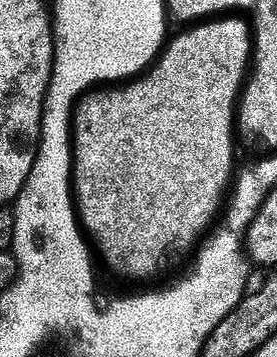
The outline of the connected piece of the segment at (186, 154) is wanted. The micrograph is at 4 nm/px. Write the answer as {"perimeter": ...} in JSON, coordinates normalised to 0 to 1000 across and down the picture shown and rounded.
{"perimeter":[[[794,48],[776,59],[726,62],[718,70],[697,73],[679,84],[693,81],[697,87],[679,87],[668,98],[643,101],[639,109],[596,137],[592,157],[581,160],[578,176],[556,179],[549,199],[527,202],[509,221],[491,221],[480,232],[455,235],[451,244],[404,244],[394,255],[347,255],[336,266],[310,269],[274,300],[274,569],[289,577],[289,613],[303,622],[307,641],[332,655],[332,669],[347,678],[350,697],[375,711],[379,731],[390,734],[412,756],[437,759],[448,770],[484,770],[498,782],[534,782],[545,770],[570,768],[574,759],[603,742],[606,723],[614,723],[617,714],[635,714],[646,703],[671,700],[693,678],[704,683],[711,672],[740,655],[733,647],[762,630],[765,611],[776,608],[780,588],[791,585],[794,566],[809,557],[809,532],[819,529],[823,510],[838,501],[838,356],[845,367],[845,347],[859,333],[859,280],[874,263],[874,246],[884,241],[888,213],[903,199],[903,168],[917,154],[917,98],[903,84],[899,67],[892,76],[892,70],[866,56],[866,48]]]}

